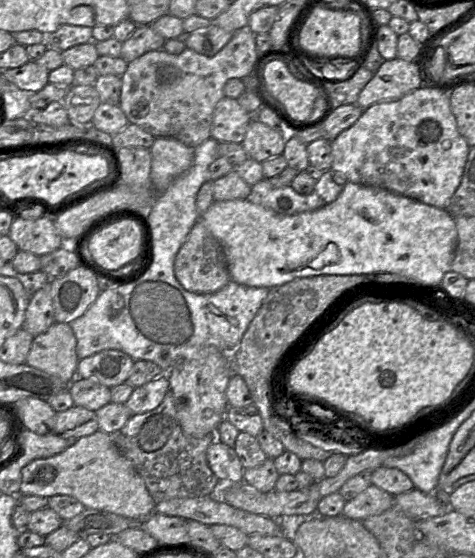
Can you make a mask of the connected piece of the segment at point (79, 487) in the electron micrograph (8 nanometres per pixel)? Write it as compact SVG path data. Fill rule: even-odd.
M97 432L78 438L78 441L63 452L48 458L36 459L22 468L21 495L51 497L68 495L78 499L86 508L105 510L131 519L146 519L155 512L156 502L151 496L141 475L133 463L116 447L111 435Z

